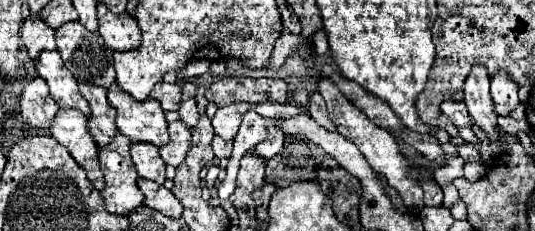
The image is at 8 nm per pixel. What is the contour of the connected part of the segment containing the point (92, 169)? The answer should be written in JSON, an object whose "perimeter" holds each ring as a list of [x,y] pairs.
{"perimeter":[[[60,108],[50,126],[58,144],[66,146],[70,156],[86,170],[88,180],[96,190],[104,186],[104,176],[98,166],[98,146],[90,132],[86,132],[86,116],[76,108]]]}

